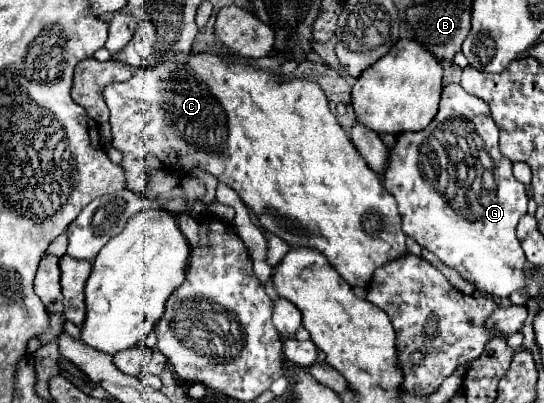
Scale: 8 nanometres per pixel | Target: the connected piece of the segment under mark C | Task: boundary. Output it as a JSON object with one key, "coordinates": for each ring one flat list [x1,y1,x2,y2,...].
{"coordinates":[[208,50,208,52,200,52,200,54,176,54,172,60,162,60,156,66,148,66,148,68,136,68,132,78,126,82,114,82,102,88,102,96,110,108,110,126,112,126,112,146,116,150,122,152,122,160,120,166,124,168,124,178,126,178,126,190,132,190,138,196,144,196,150,186,150,178,154,170,160,168,170,168,170,164,174,162,180,170,188,172,198,168,204,170,208,174,212,174,218,182,224,182,226,186,230,186,246,204,246,208,252,210,252,214,256,216,258,224,262,224,262,230,268,234,278,236,280,240,284,240,288,246,292,248,312,248,322,252,328,262,334,266,334,270,350,284,350,286,362,286,366,288,370,284,372,272,374,268,396,260,398,256,402,256,406,252,406,236,400,228,400,216,398,216,398,208,396,208,396,200,392,200,392,194,384,190,380,176,376,176,366,160,360,156,360,152,356,152,356,146,350,142,350,138,346,136,346,132,340,128,340,124,336,122,334,114,328,108,328,100,324,90,314,82,314,80,302,80,302,78,294,78,294,80,282,80,278,76,274,76,268,70,260,70,256,66,244,64,244,62,230,62,228,58,222,58,220,54]]}

